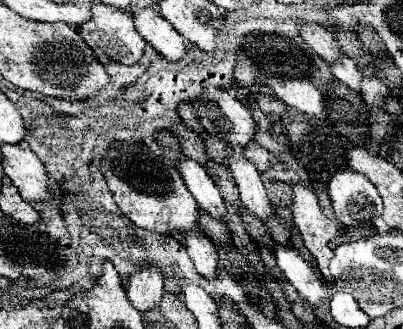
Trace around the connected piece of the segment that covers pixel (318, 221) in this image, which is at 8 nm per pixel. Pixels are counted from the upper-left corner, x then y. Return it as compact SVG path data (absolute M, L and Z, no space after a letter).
M304 184L292 185L292 216L294 226L298 228L298 234L302 238L302 244L308 248L310 256L318 262L318 270L322 276L332 282L332 276L328 272L328 262L332 260L332 240L340 236L340 226L322 216L322 210L318 208L316 194L304 186Z

